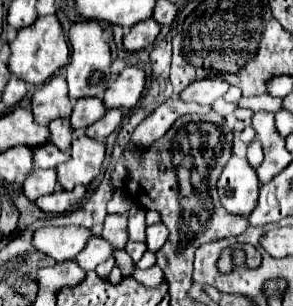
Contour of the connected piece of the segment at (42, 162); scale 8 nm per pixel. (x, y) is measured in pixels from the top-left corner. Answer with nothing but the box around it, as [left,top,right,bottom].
[33,143,69,169]

